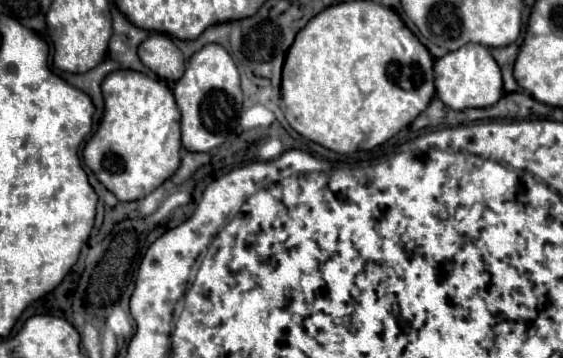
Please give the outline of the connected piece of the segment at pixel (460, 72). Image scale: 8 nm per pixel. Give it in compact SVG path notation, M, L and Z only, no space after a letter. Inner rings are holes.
M469 43L457 51L447 53L435 61L435 89L439 99L451 109L469 109L469 107L491 107L503 95L503 79L497 61L487 47Z

